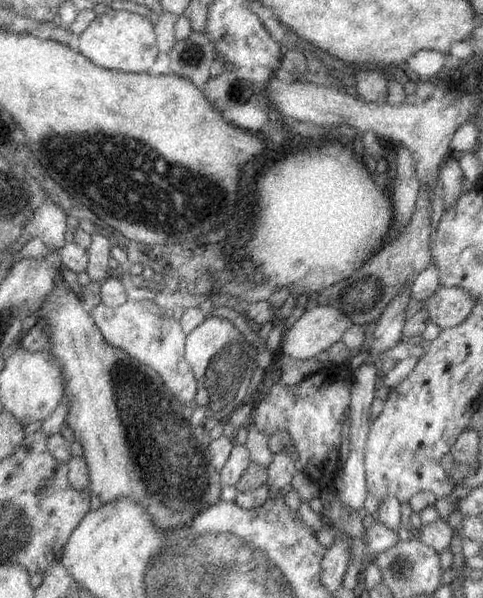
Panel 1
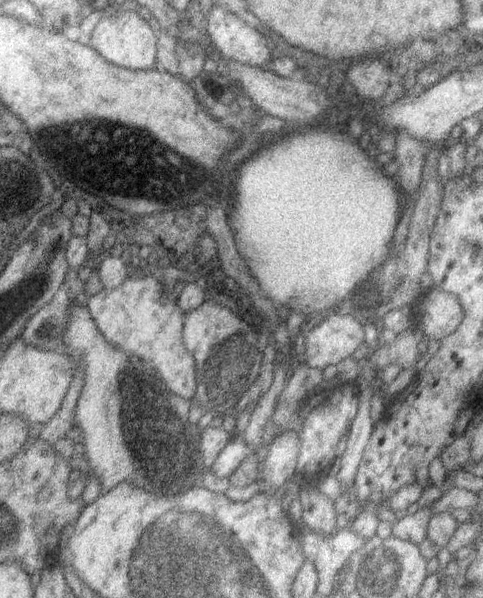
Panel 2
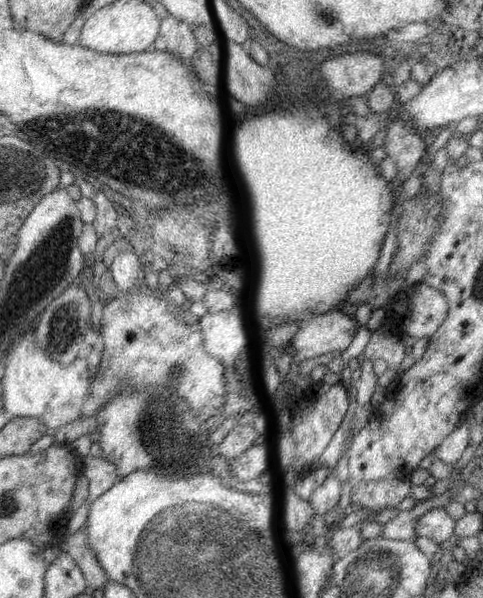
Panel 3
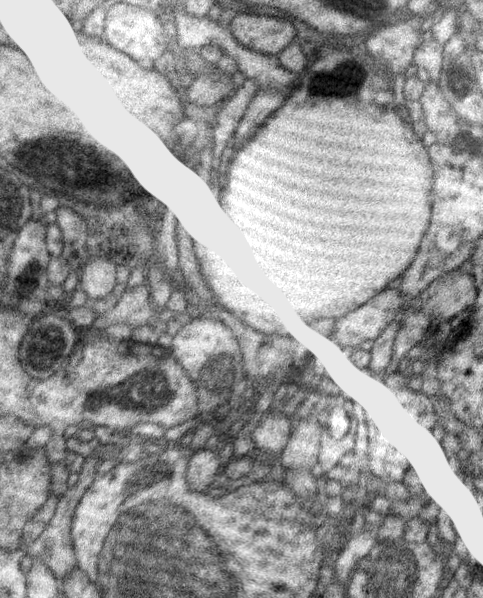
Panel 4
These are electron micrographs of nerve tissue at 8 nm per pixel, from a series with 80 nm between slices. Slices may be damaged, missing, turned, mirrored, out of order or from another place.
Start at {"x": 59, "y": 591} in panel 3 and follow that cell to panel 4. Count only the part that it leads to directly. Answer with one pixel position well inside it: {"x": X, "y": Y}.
{"x": 43, "y": 587}

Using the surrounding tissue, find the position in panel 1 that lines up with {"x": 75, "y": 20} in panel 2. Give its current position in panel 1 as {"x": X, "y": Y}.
{"x": 62, "y": 21}

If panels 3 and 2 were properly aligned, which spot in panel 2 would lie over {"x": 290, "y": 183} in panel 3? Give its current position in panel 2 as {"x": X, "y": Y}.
{"x": 325, "y": 173}

